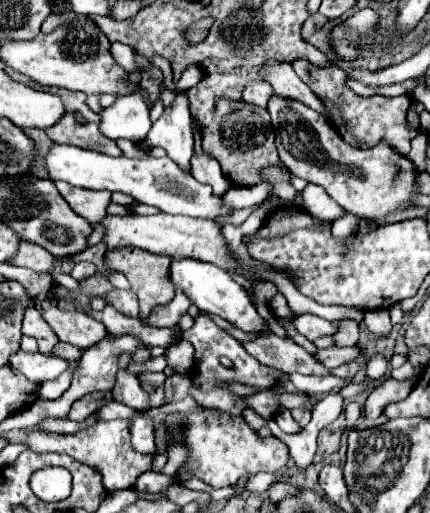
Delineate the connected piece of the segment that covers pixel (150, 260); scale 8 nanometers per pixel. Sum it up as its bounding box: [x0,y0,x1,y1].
[104,247,174,321]

